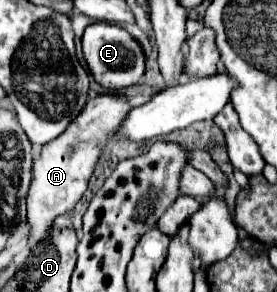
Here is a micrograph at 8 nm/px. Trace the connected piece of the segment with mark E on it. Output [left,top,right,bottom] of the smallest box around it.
[82,22,144,90]

